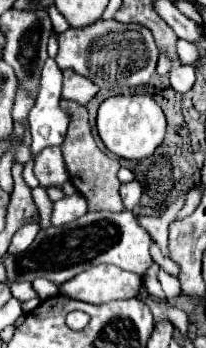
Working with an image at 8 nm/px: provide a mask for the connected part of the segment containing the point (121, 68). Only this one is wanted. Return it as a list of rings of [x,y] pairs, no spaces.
[[[115,19],[99,21],[81,29],[69,29],[59,35],[57,65],[61,71],[73,69],[75,73],[91,79],[99,87],[139,87],[147,85],[155,73],[159,49],[153,33],[139,23],[119,23]]]

